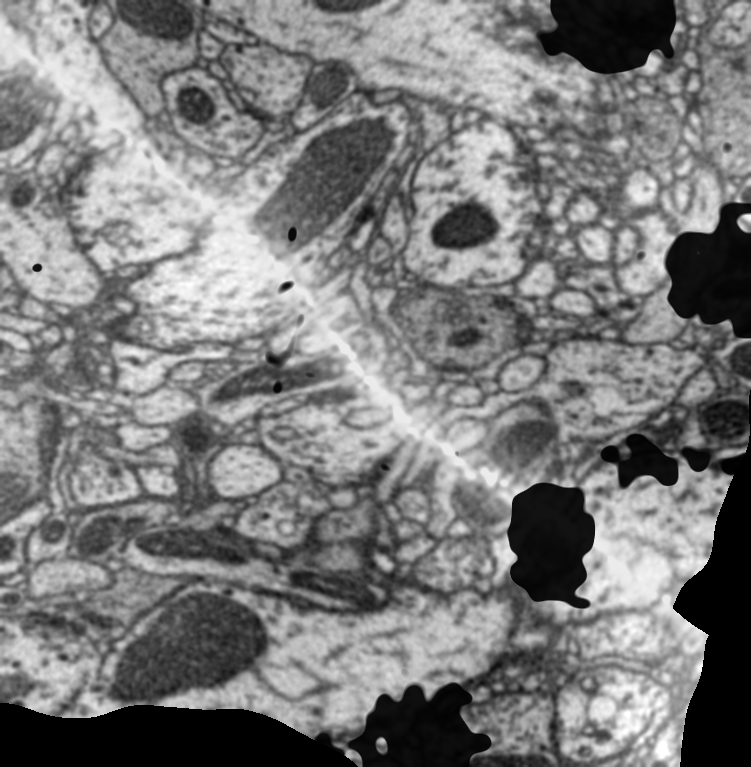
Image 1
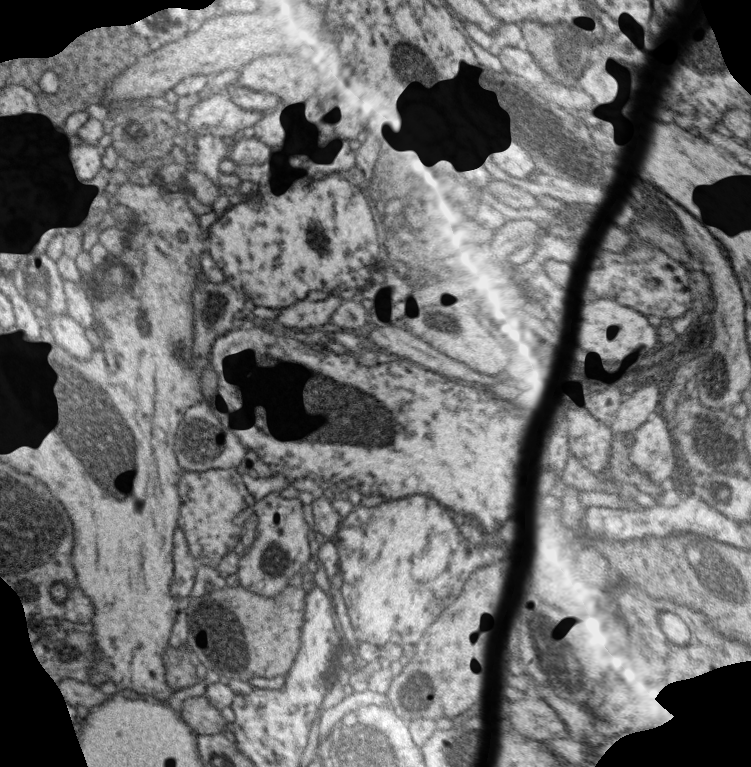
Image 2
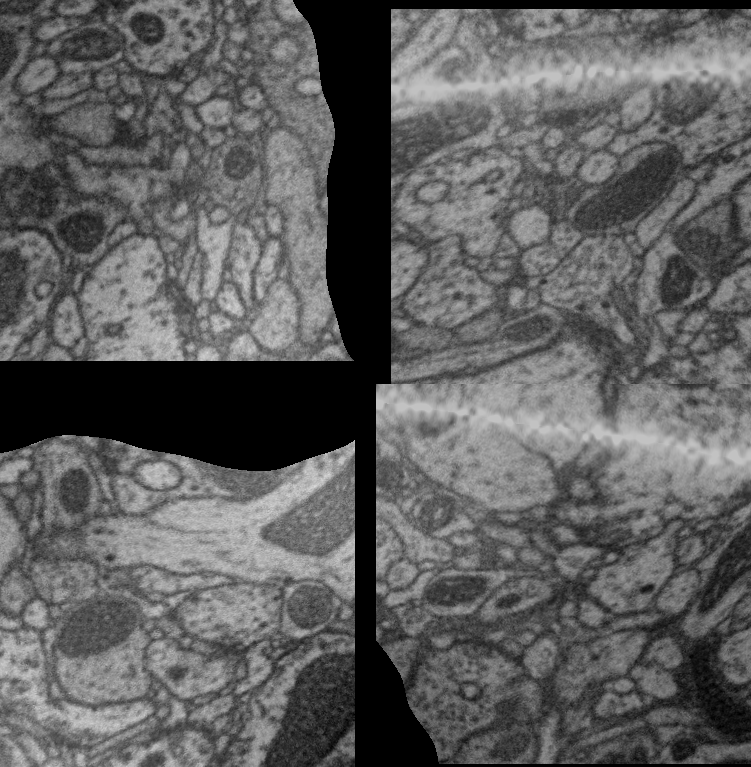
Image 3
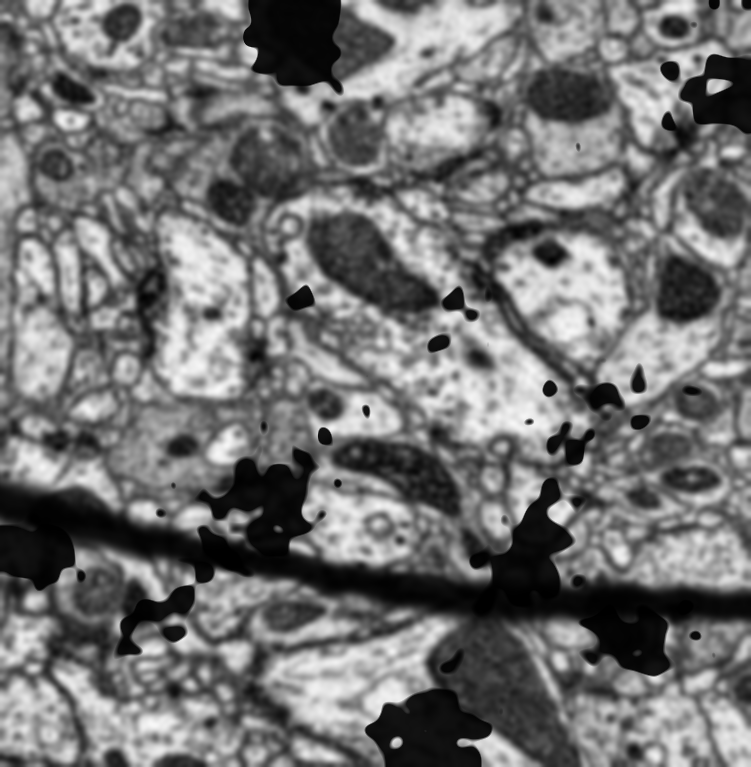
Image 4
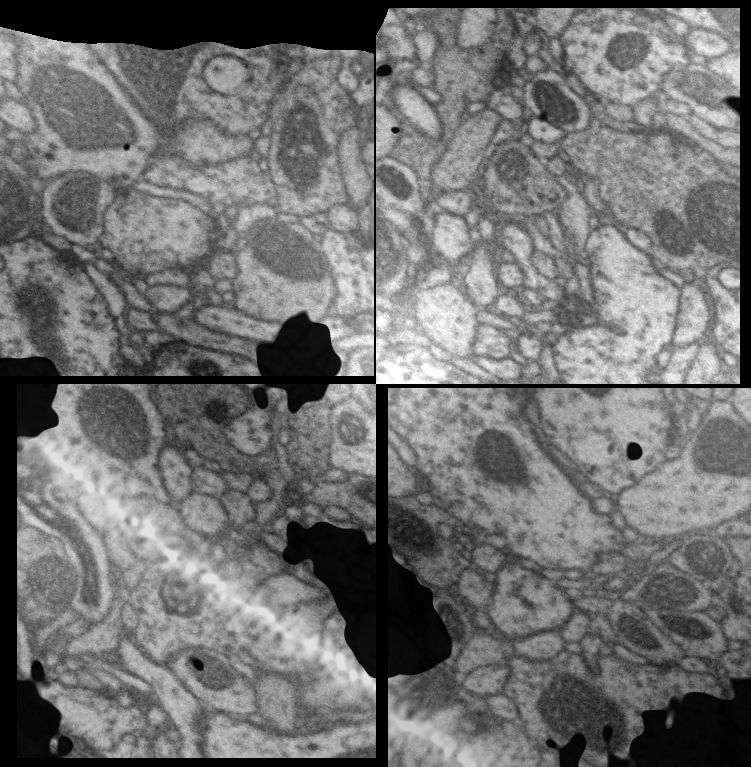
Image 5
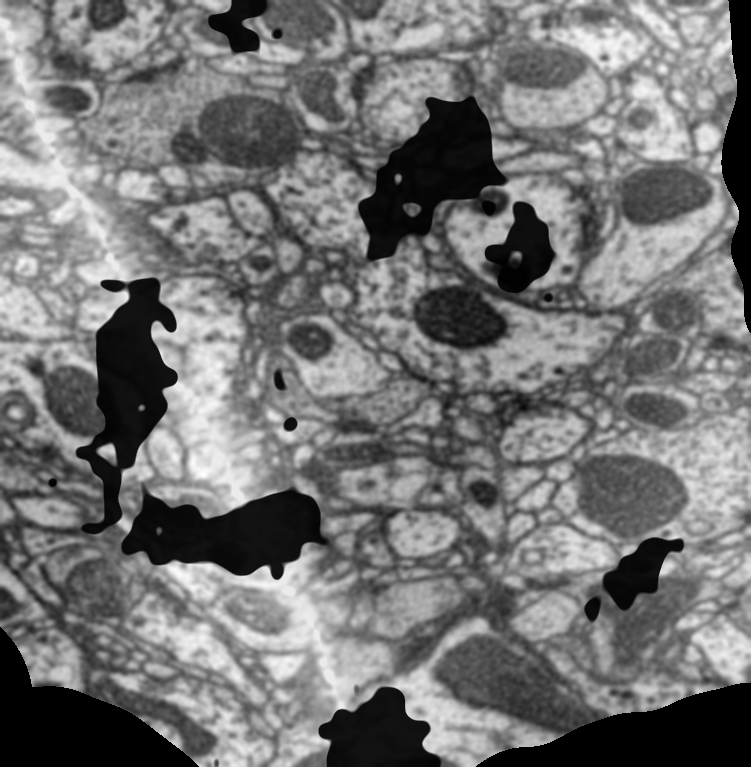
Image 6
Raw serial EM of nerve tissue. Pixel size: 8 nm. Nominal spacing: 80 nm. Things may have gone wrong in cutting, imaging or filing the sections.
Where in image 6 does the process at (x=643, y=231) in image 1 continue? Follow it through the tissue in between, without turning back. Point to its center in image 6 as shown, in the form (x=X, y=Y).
(x=6, y=305)

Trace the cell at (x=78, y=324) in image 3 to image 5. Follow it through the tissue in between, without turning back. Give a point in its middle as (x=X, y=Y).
(x=693, y=318)

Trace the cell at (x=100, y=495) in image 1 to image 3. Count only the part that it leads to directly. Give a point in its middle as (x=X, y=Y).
(x=609, y=703)

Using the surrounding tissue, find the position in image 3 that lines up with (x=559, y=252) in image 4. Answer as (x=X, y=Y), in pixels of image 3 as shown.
(x=146, y=761)

